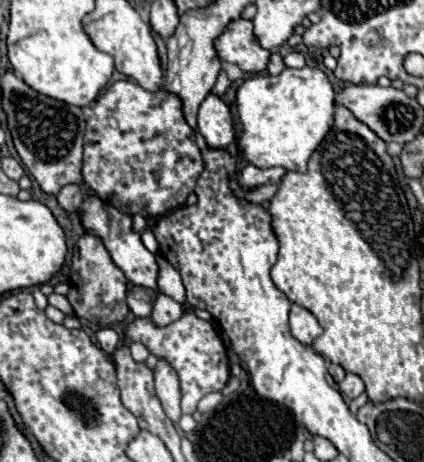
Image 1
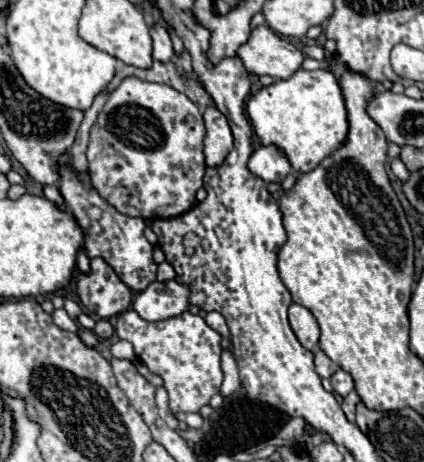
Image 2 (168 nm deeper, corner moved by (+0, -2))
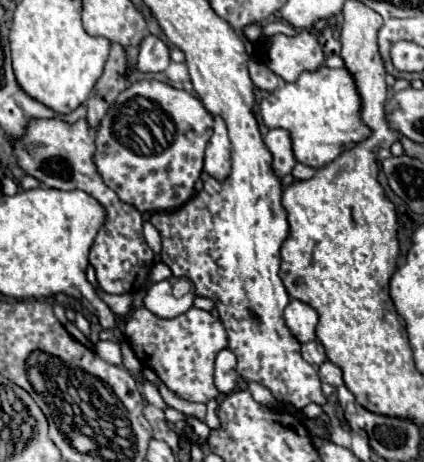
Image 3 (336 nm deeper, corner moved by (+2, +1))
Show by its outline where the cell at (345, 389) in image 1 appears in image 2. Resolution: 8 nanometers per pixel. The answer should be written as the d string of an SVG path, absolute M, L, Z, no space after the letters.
M342 369L330 377L330 383L332 383L334 391L340 393L342 397L346 397L350 391L354 391L354 379L352 379L352 375L346 373L346 371L342 371Z

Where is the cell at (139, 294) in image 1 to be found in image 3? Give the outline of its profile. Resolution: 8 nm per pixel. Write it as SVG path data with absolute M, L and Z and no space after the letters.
M176 278L162 280L162 282L156 282L150 290L146 290L144 306L160 318L176 318L178 314L184 314L194 302L194 296L196 296L194 288L188 294L184 294L182 298L174 298L172 296L174 282L176 282Z

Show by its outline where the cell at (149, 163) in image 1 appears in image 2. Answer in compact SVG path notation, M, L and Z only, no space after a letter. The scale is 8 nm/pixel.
M126 77L110 95L100 111L88 143L88 175L92 179L94 189L112 205L116 211L142 217L142 219L158 219L158 217L176 217L186 213L196 203L196 191L202 187L204 177L204 121L198 107L180 91L158 85L150 81L142 81L136 77Z

